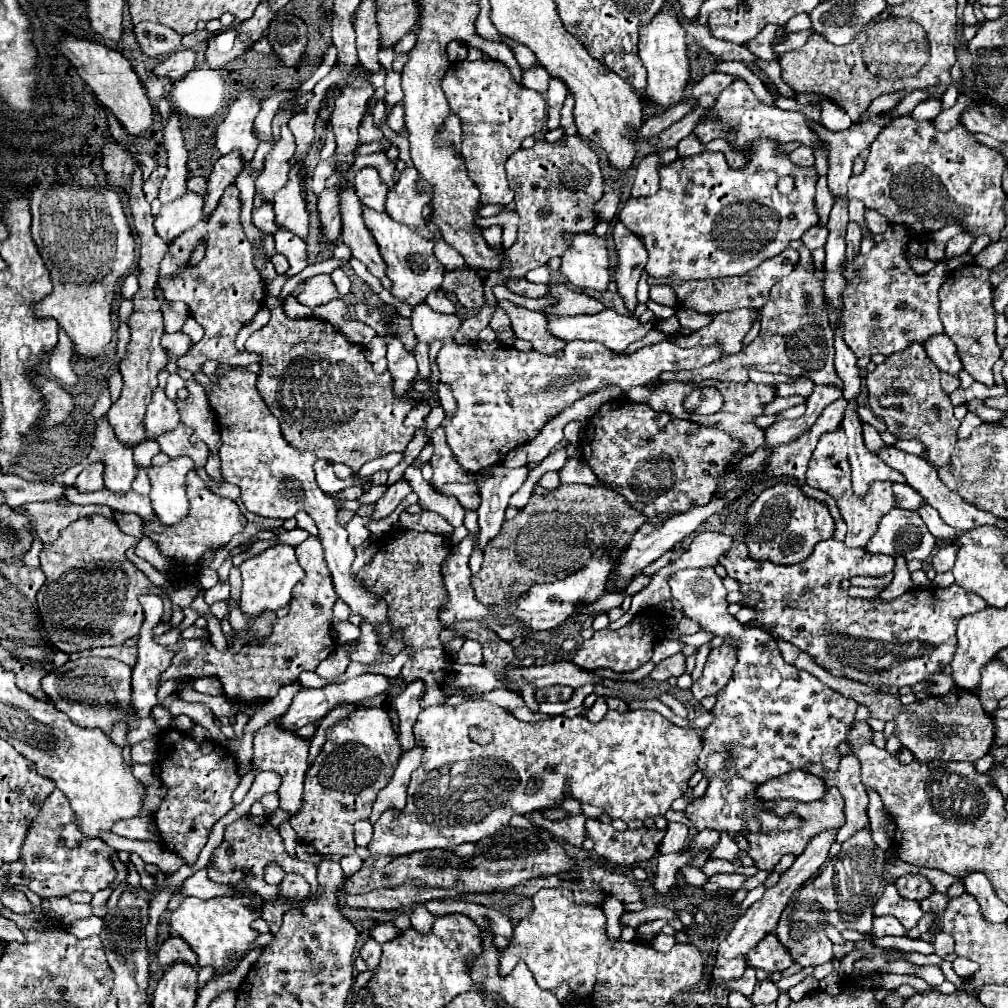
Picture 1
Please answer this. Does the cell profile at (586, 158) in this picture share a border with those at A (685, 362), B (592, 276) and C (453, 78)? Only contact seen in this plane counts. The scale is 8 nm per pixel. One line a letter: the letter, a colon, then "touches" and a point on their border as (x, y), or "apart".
A: touches (458, 343)
B: touches (568, 241)
C: touches (505, 173)

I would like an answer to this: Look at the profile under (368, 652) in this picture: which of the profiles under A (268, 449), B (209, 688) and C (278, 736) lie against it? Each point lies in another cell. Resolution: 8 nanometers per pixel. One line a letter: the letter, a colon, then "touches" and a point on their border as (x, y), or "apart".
A: touches (369, 623)
B: apart
C: apart

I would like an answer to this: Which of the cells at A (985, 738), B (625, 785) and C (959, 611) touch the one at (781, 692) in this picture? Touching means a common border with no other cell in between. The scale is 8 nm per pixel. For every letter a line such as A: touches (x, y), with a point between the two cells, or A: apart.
A: touches (813, 675)
B: touches (700, 751)
C: touches (760, 628)

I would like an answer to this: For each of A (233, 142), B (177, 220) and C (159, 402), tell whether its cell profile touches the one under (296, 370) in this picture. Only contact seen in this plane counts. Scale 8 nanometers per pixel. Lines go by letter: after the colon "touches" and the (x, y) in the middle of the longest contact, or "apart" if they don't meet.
A: apart
B: apart
C: apart

